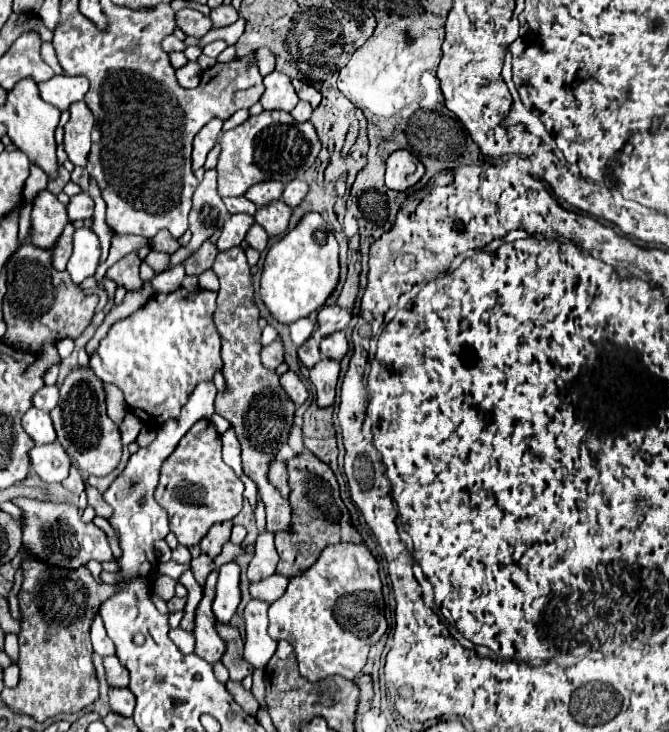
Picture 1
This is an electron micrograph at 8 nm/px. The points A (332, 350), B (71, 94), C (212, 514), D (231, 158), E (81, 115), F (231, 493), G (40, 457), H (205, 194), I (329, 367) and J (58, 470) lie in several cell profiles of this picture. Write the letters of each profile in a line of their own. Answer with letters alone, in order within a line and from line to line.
A
B
C F
D
E
G J
H
I

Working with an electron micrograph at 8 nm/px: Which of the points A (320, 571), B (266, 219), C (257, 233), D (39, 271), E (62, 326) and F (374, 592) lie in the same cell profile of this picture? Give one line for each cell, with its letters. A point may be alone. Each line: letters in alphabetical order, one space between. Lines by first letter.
A F
B
C
D E

